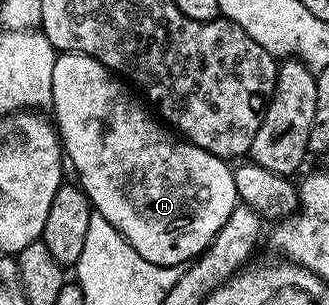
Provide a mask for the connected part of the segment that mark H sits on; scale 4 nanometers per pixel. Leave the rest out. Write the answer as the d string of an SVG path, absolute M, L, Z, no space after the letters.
M56 54L51 102L55 111L53 122L66 158L74 167L77 182L91 200L92 208L123 234L127 244L137 249L145 261L162 267L190 264L207 250L237 206L233 170L228 160L188 143L164 126L142 102L139 104L131 96L130 90L132 88L116 72L93 57Z

